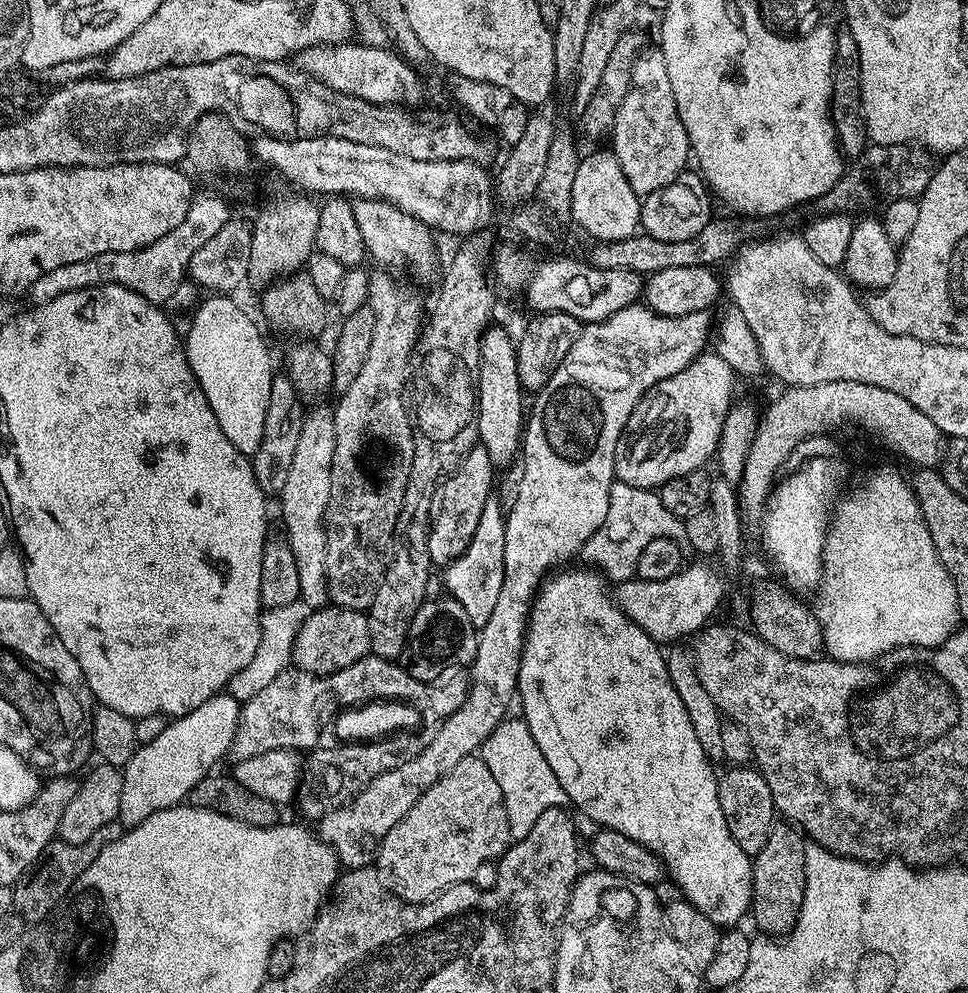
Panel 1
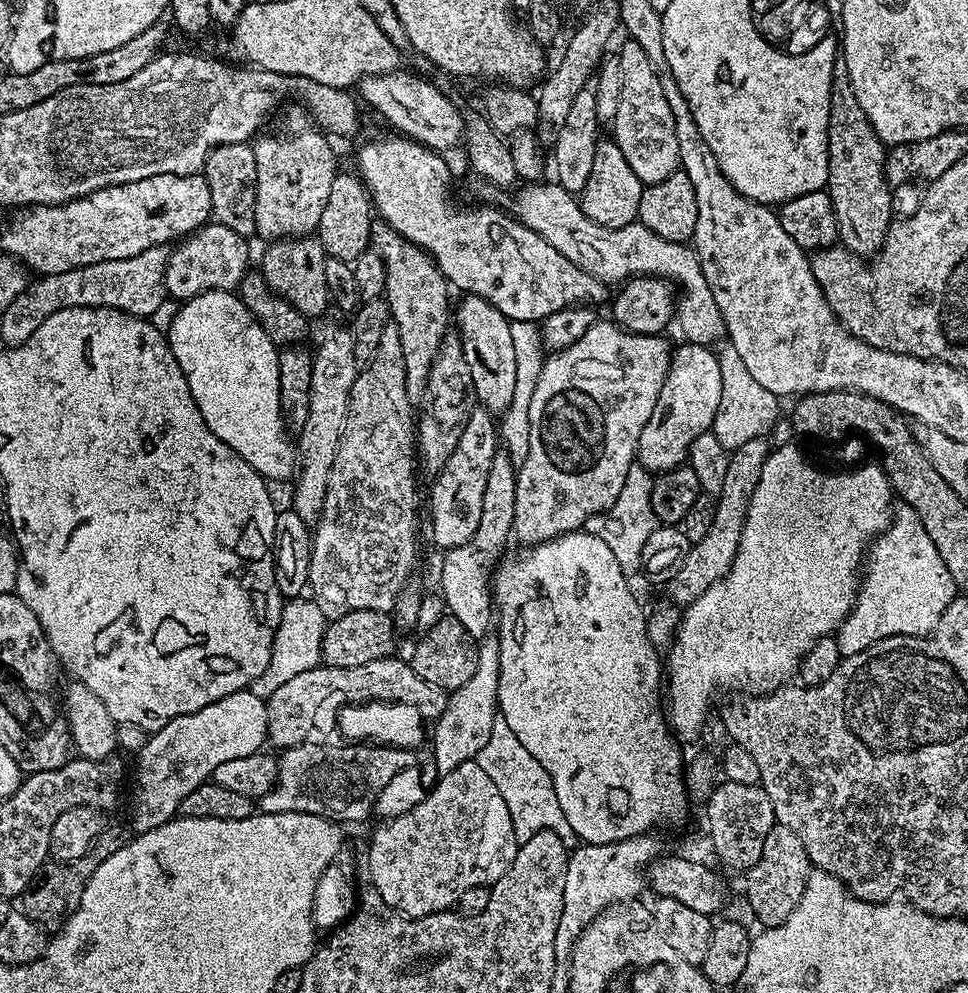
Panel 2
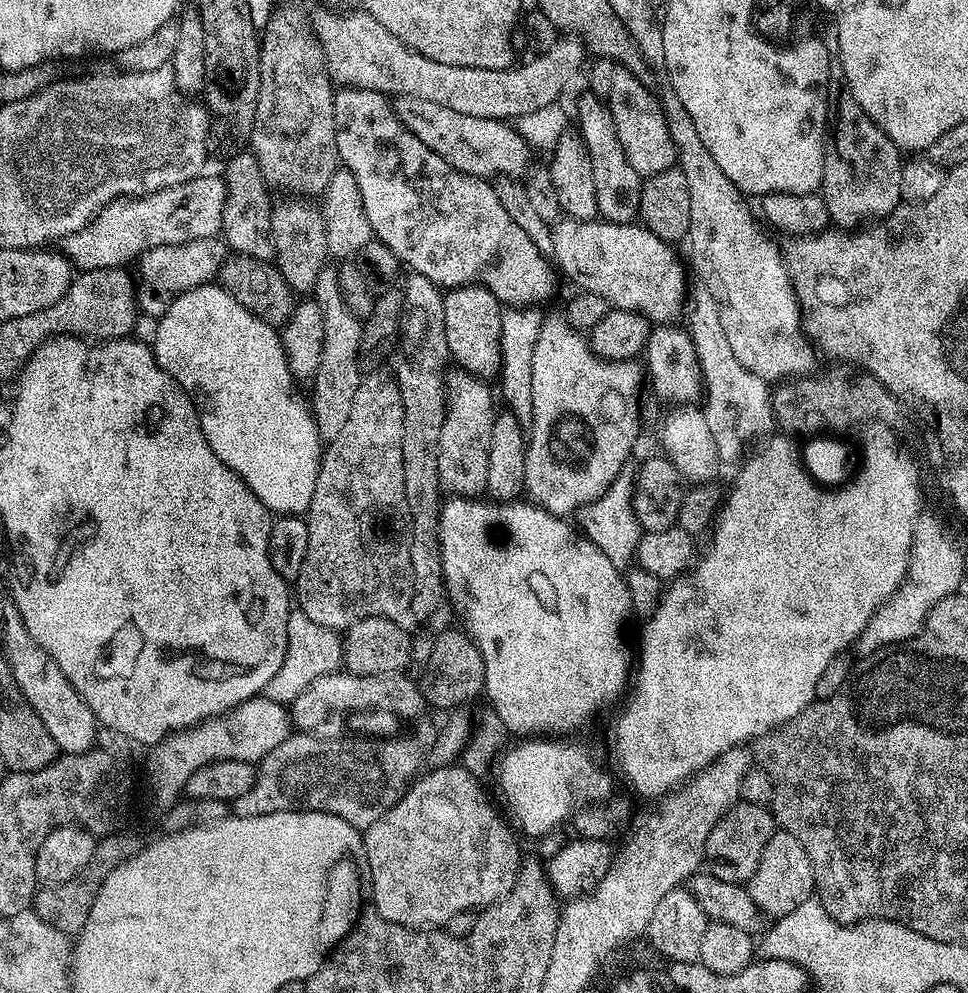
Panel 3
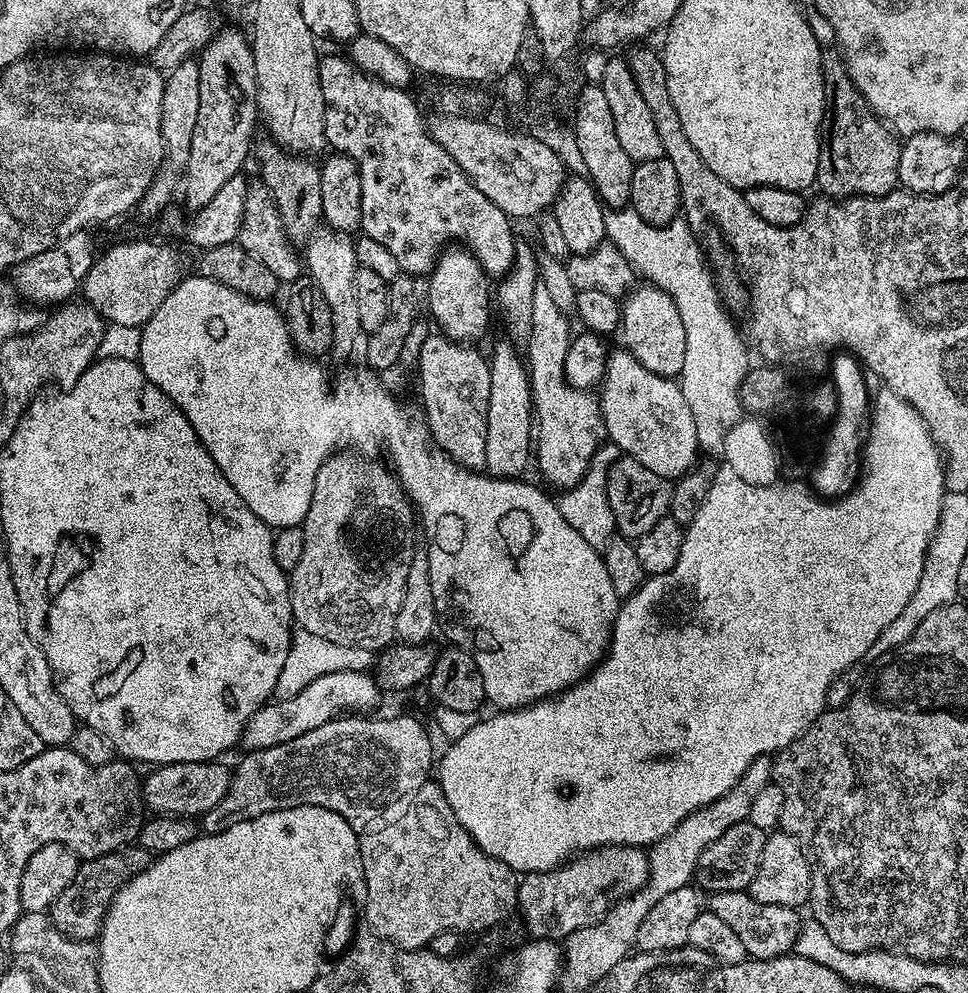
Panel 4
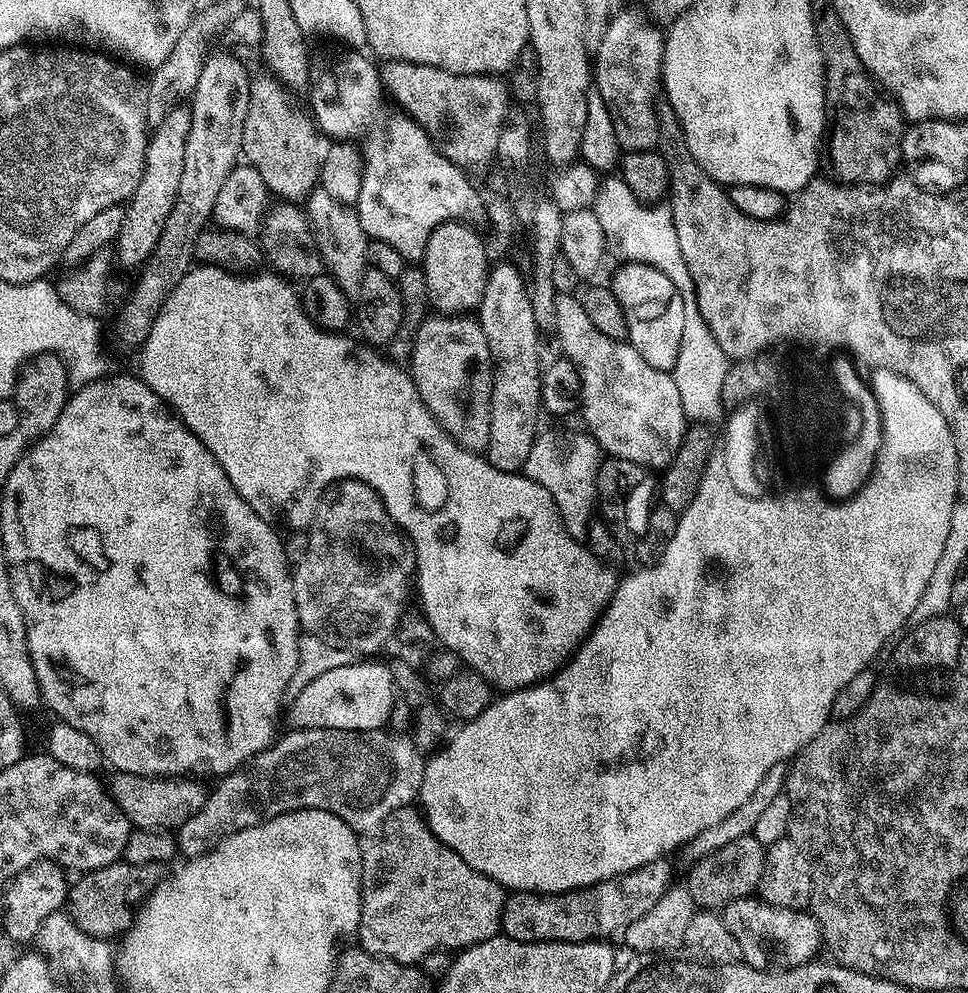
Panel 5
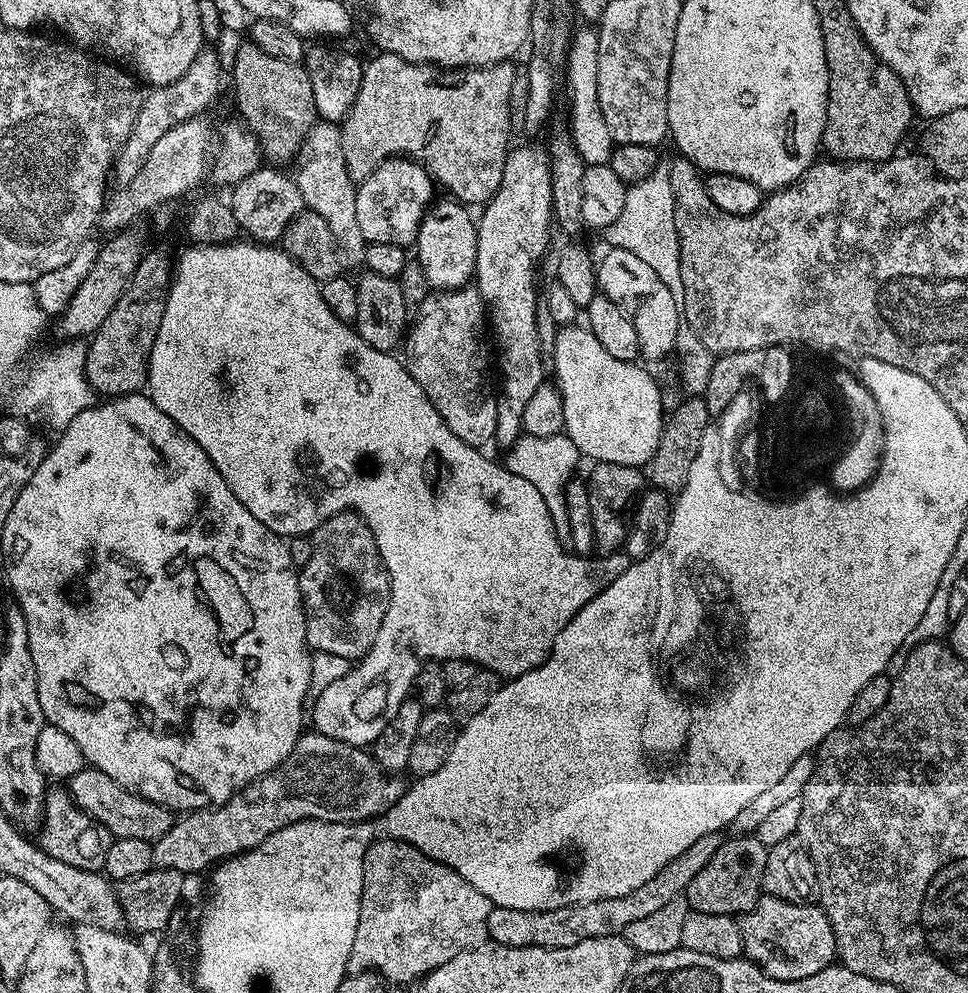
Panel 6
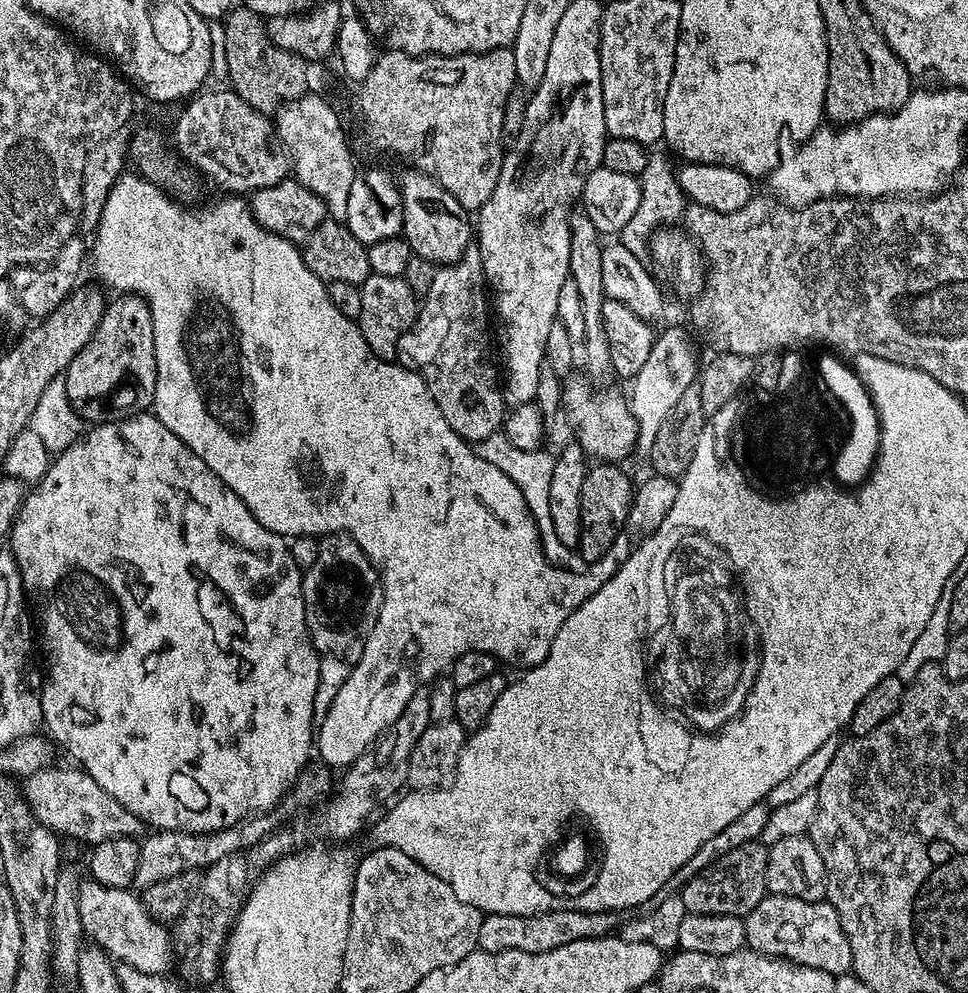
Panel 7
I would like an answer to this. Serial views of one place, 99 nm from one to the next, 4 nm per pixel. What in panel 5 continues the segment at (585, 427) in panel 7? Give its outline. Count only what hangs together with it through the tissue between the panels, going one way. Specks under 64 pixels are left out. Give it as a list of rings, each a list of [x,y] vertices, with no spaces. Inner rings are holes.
[[[557,293],[550,326],[561,350],[559,353],[571,361],[579,374],[578,406],[587,433],[601,451],[609,457],[637,462],[649,470],[666,468],[688,425],[671,373],[655,370],[628,341],[599,333],[592,327],[583,301],[573,293]]]

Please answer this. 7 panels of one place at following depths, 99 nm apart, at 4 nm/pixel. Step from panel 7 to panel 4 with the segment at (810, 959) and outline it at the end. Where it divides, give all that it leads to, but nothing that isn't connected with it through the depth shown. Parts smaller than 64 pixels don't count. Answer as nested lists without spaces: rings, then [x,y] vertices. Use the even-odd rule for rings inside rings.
[[[751,891],[714,892],[707,897],[707,911],[718,914],[738,939],[746,946],[749,957],[753,960],[773,960],[779,956],[789,955],[795,949],[796,939],[802,927],[800,912],[786,906],[770,906],[758,902],[752,897]]]

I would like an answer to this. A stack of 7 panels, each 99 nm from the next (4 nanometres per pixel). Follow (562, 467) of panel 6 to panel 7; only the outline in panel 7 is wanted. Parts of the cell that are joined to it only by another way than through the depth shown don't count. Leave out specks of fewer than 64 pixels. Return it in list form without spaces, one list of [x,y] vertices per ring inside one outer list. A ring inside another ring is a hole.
[[[503,431],[490,434],[490,438],[479,441],[478,451],[486,462],[491,462],[493,466],[498,466],[518,490],[522,490],[522,498],[526,498],[526,506],[530,514],[535,518],[536,525],[540,531],[540,538],[544,541],[544,552],[548,555],[549,560],[561,565],[571,565],[574,560],[574,550],[558,538],[555,534],[554,524],[550,516],[550,480],[553,477],[556,456],[547,450],[535,452],[534,450],[518,450],[518,446],[513,446],[510,440],[506,438]]]

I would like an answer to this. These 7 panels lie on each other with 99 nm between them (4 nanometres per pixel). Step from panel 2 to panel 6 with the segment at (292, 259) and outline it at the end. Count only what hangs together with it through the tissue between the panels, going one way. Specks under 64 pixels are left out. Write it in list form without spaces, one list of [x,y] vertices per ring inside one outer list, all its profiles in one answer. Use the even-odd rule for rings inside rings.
[[[245,42],[236,52],[232,60],[232,92],[236,95],[236,108],[239,119],[245,128],[260,141],[260,151],[265,161],[276,166],[295,161],[304,138],[312,131],[318,117],[314,106],[314,90],[310,90],[310,74],[306,74],[303,63],[282,62],[282,58],[274,58],[266,54],[259,46]]]

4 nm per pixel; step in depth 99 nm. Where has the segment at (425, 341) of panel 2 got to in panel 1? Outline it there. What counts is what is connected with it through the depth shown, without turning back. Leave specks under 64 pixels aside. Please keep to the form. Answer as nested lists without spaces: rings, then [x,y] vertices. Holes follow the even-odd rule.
[[[356,198],[352,200],[352,209],[354,218],[358,221],[358,230],[362,233],[364,251],[379,263],[379,267],[396,272],[398,268],[408,265],[409,270],[420,278],[428,277],[437,268],[437,237],[433,229],[423,224],[419,218],[389,204],[387,200]]]

